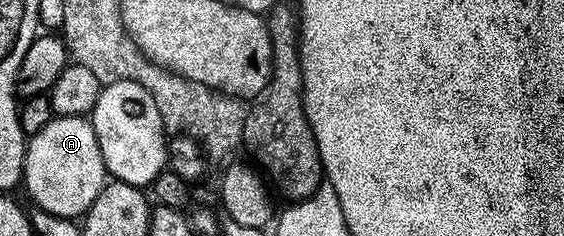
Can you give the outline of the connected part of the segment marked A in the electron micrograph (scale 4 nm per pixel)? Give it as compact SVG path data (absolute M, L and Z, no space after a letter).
M79 115L53 117L50 125L27 140L24 152L23 186L28 186L32 203L67 219L83 216L106 182L102 153L91 122Z

